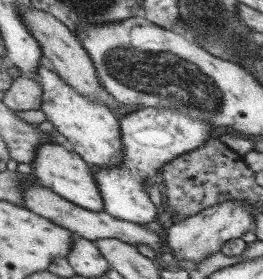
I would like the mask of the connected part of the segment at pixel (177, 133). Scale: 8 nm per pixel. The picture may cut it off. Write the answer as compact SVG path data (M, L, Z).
M172 108L134 109L124 113L120 121L121 162L117 166L104 169L92 166L93 176L105 201L105 211L122 221L148 223L154 219L154 205L142 187L142 181L154 177L156 171L175 157L188 153L205 143L214 133L210 120L199 120L190 114Z

